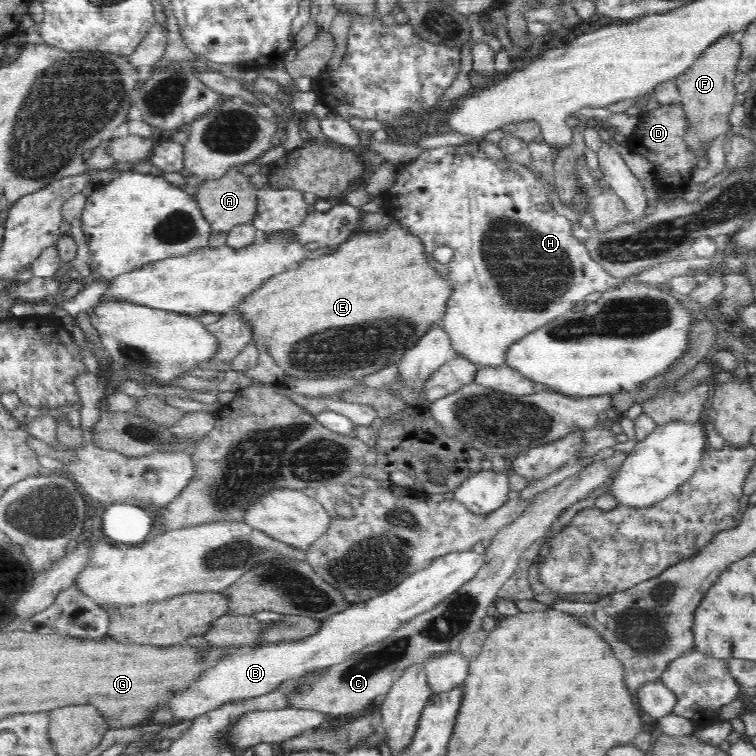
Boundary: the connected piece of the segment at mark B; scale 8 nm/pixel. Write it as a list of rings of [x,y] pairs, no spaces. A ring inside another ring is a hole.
[[[472,549],[452,552],[436,558],[426,568],[404,578],[394,590],[378,595],[367,602],[346,608],[344,612],[330,616],[322,621],[316,634],[306,636],[302,640],[266,644],[258,648],[237,650],[228,654],[218,662],[218,666],[208,668],[200,674],[196,682],[176,698],[172,698],[170,706],[174,712],[174,720],[195,719],[201,714],[214,710],[222,703],[241,701],[272,692],[277,686],[291,678],[300,678],[318,669],[326,669],[332,665],[348,660],[352,654],[384,640],[398,630],[411,618],[422,614],[450,597],[468,580],[472,580],[478,570],[484,566],[486,557]]]

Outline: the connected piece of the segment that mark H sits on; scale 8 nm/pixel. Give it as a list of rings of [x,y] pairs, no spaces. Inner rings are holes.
[[[484,137],[470,139],[462,145],[440,146],[423,150],[414,160],[398,168],[394,184],[381,197],[384,204],[383,210],[391,216],[395,223],[405,226],[416,238],[423,242],[426,262],[442,278],[452,283],[452,292],[447,302],[447,310],[438,325],[448,334],[455,353],[462,354],[479,367],[500,366],[505,362],[508,348],[511,348],[512,344],[518,342],[521,337],[535,332],[548,322],[559,318],[561,314],[577,309],[579,306],[576,306],[576,308],[572,308],[572,306],[574,304],[583,304],[582,300],[588,294],[606,292],[606,290],[618,288],[622,282],[626,282],[626,278],[616,278],[608,274],[602,268],[602,265],[599,265],[589,255],[585,241],[580,241],[571,234],[574,225],[568,219],[559,217],[554,207],[548,210],[541,209],[544,203],[551,200],[547,195],[547,187],[537,178],[536,174],[527,166],[506,158],[498,143],[490,142]],[[440,246],[452,248],[453,258],[449,263],[441,264],[434,259],[432,252]]]

